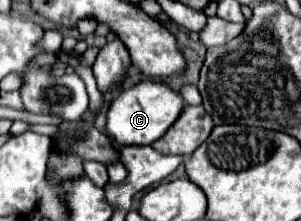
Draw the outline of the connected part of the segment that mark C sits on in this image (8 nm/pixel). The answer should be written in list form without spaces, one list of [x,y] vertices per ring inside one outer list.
[[[139,81],[137,85],[131,85],[123,89],[111,103],[111,109],[107,113],[107,133],[119,143],[119,145],[151,145],[163,133],[177,121],[185,107],[185,101],[179,93],[175,93],[167,83],[163,81]]]

